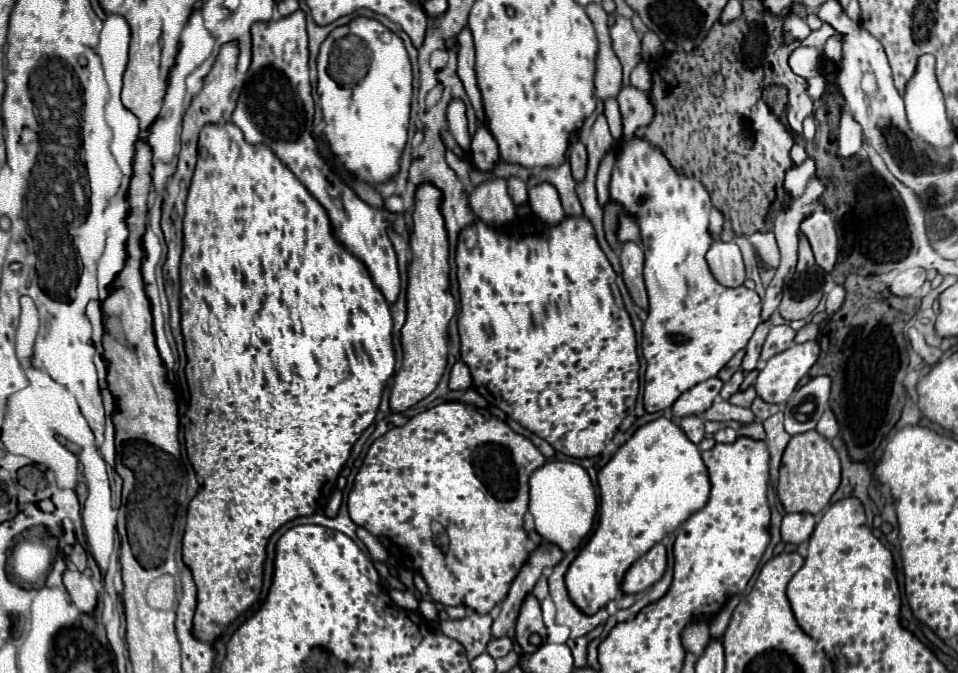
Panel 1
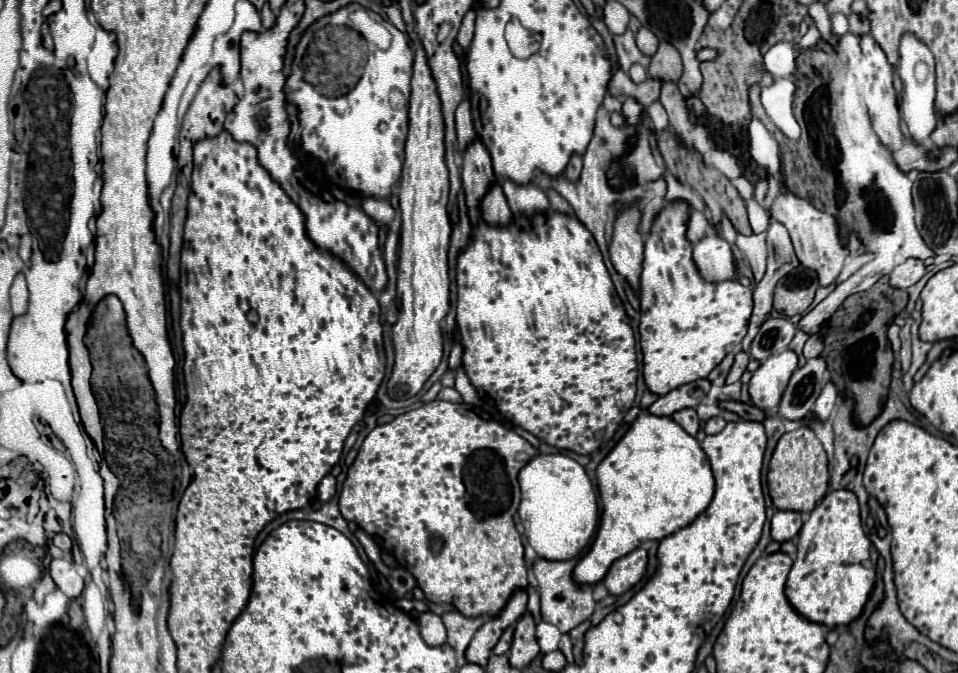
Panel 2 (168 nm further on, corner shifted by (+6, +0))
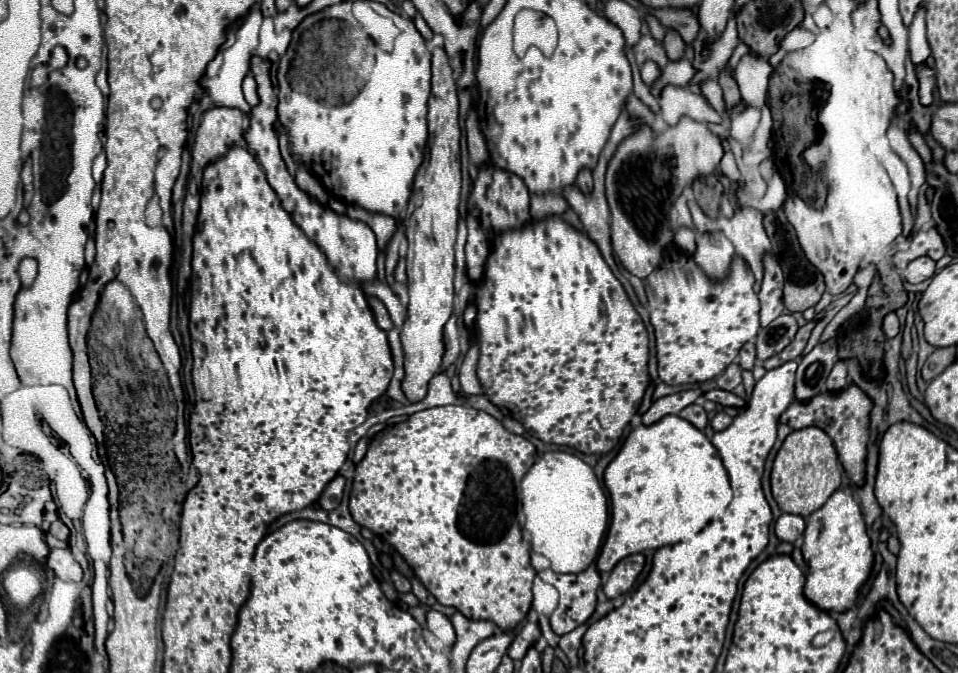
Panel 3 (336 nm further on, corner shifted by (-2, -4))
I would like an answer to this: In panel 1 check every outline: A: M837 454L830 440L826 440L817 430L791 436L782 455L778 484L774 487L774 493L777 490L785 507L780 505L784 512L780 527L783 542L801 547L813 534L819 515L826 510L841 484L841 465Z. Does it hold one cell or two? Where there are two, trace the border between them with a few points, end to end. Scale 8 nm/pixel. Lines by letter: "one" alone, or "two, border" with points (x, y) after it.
A: two, border (784, 513), (809, 512), (817, 517)

